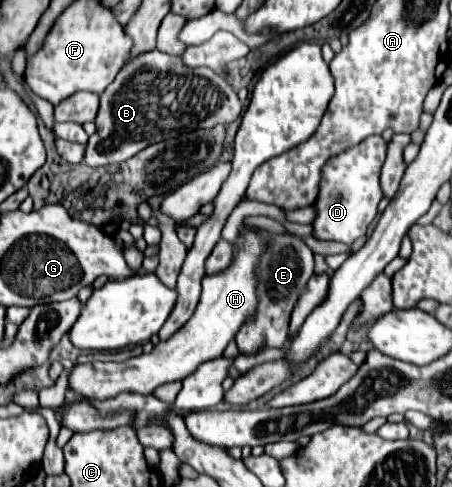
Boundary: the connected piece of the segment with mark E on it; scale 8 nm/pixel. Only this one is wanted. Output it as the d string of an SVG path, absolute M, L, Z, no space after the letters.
M270 232L272 234L272 250L260 258L260 286L258 298L260 304L256 306L256 318L248 322L248 326L240 328L240 334L236 334L236 344L242 354L252 354L262 350L264 346L280 348L284 346L288 338L288 322L292 308L296 306L300 294L306 288L306 282L314 274L314 254L308 248L308 244L302 240L302 236L296 236L292 232Z

